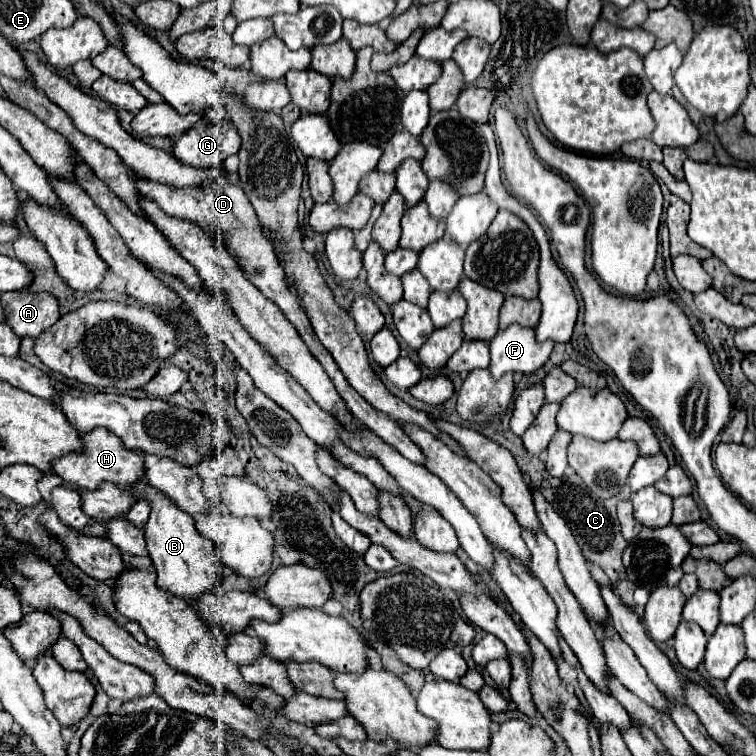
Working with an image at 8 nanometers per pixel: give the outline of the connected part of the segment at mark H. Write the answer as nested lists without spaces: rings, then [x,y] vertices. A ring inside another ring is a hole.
[[[98,427],[90,433],[86,433],[82,439],[84,439],[84,447],[86,447],[84,453],[70,453],[66,457],[56,459],[56,463],[54,463],[54,467],[56,467],[54,473],[58,477],[62,477],[64,481],[78,483],[82,489],[96,489],[96,487],[100,487],[102,481],[110,481],[120,487],[130,487],[144,477],[146,467],[144,467],[140,453],[128,451],[120,443],[120,439],[116,439],[116,435],[112,435],[108,429]]]

